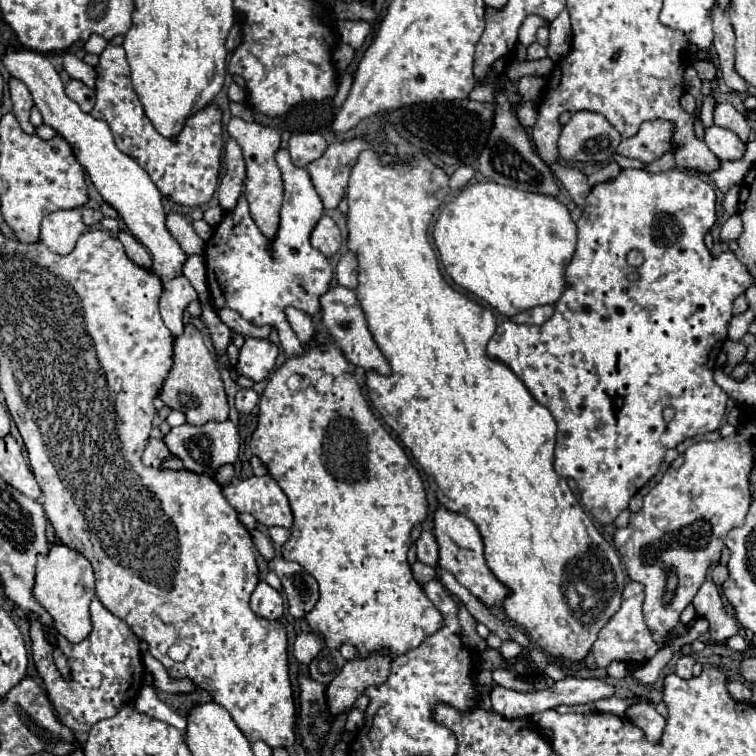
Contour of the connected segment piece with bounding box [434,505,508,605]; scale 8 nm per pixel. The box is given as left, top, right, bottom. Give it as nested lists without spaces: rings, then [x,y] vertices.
[[[440,505],[434,513],[434,537],[436,537],[438,549],[440,549],[438,567],[452,573],[456,577],[456,581],[460,585],[464,585],[474,597],[478,597],[486,605],[494,605],[494,603],[500,603],[508,595],[508,589],[488,569],[488,565],[484,561],[482,537],[478,533],[476,525],[468,517],[464,517],[462,513],[454,513]]]

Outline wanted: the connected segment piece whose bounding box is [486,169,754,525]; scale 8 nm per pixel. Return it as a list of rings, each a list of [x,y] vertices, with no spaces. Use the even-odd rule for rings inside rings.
[[[644,169],[620,171],[620,175],[614,181],[596,185],[590,191],[590,195],[586,197],[584,217],[580,217],[580,221],[576,223],[578,225],[576,251],[574,251],[572,261],[566,265],[566,289],[562,293],[562,297],[558,299],[558,303],[554,305],[556,307],[554,315],[540,327],[538,325],[516,325],[512,321],[504,321],[498,325],[494,337],[488,343],[488,349],[486,349],[488,357],[498,359],[508,369],[512,369],[514,375],[532,393],[532,397],[538,403],[542,403],[552,413],[552,417],[556,419],[558,441],[556,441],[556,453],[554,453],[554,471],[560,477],[574,479],[578,483],[582,505],[602,525],[612,523],[616,519],[616,515],[628,507],[628,501],[632,499],[632,495],[638,489],[642,489],[658,473],[658,467],[660,467],[664,453],[668,449],[676,447],[680,441],[690,439],[694,435],[702,435],[702,433],[710,433],[710,431],[720,429],[720,423],[722,423],[722,417],[726,411],[728,395],[714,383],[712,373],[716,367],[718,353],[722,351],[722,345],[728,339],[726,327],[728,327],[728,321],[732,319],[732,303],[738,295],[742,295],[754,283],[754,279],[746,271],[746,267],[742,267],[742,263],[736,259],[734,253],[726,251],[720,257],[710,255],[710,251],[704,245],[704,235],[710,231],[714,221],[716,221],[714,189],[702,177],[688,175],[688,173],[678,171],[678,169],[670,169],[664,173],[648,173]],[[632,249],[642,251],[642,255],[646,259],[644,265],[640,265],[638,269],[634,269],[626,263],[626,255]],[[668,405],[674,407],[674,411],[676,411],[676,415],[670,423],[666,423],[662,419],[662,409]]]

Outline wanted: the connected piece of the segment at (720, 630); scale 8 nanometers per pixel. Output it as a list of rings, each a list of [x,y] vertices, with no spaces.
[[[706,579],[700,591],[696,593],[694,601],[696,619],[706,619],[710,623],[710,643],[724,645],[730,637],[738,635],[740,627],[738,621],[724,609],[724,601],[720,595],[720,589],[712,583],[712,579]]]

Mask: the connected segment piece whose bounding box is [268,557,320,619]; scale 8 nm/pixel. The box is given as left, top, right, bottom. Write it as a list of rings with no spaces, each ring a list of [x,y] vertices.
[[[282,557],[272,559],[268,567],[282,581],[282,589],[286,591],[290,615],[294,619],[304,619],[318,603],[318,597],[320,597],[318,581],[310,573],[306,573],[298,563],[286,561]]]

